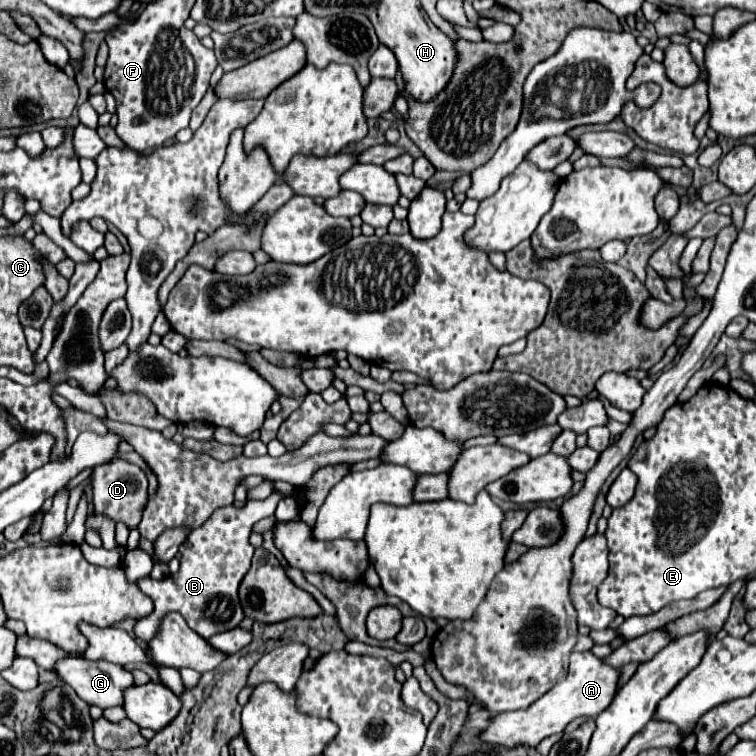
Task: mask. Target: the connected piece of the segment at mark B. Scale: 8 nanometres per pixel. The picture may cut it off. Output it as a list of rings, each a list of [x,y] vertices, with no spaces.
[[[271,493],[265,501],[247,501],[243,507],[227,505],[217,509],[213,517],[205,521],[205,525],[191,531],[187,539],[181,543],[179,547],[181,567],[177,573],[167,575],[163,579],[153,579],[153,577],[139,579],[139,589],[147,597],[151,597],[155,607],[149,617],[141,617],[135,623],[133,629],[135,637],[141,639],[143,643],[149,643],[159,633],[163,617],[171,611],[181,613],[187,625],[203,639],[239,627],[245,613],[241,609],[237,589],[241,579],[251,567],[251,557],[255,551],[253,545],[249,543],[249,535],[257,521],[273,515],[279,499],[283,499],[281,493]]]

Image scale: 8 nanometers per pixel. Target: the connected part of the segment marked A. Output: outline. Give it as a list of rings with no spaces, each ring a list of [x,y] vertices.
[[[573,651],[565,679],[557,681],[557,685],[553,685],[553,689],[549,689],[549,693],[545,693],[529,709],[495,715],[491,719],[489,729],[483,731],[481,741],[499,743],[505,747],[515,747],[515,745],[537,747],[539,741],[543,741],[545,737],[561,733],[573,719],[597,717],[605,707],[609,707],[617,693],[619,677],[621,677],[619,669],[607,665],[603,659],[595,657],[591,651],[581,651],[581,653]]]

